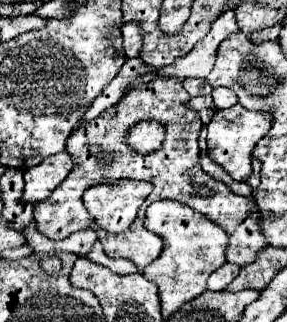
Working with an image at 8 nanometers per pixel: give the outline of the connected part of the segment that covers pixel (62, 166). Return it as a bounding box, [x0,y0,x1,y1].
[23,151,73,203]

